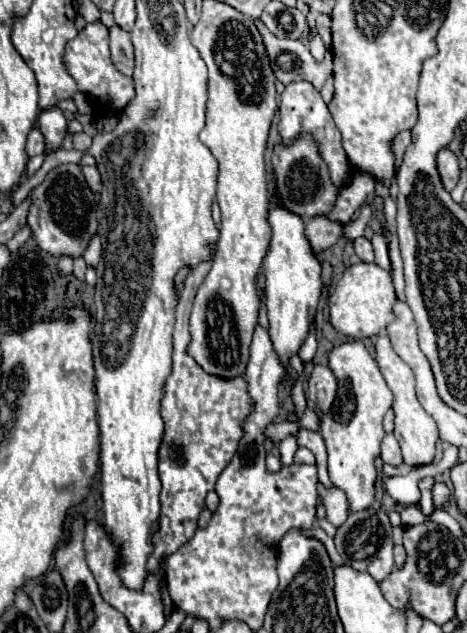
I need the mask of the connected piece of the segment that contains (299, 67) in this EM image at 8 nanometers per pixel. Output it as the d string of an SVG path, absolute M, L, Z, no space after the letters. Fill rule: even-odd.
M255 20L255 26L263 36L269 64L279 82L289 84L295 80L307 80L317 90L323 88L329 70L325 68L325 64L315 62L307 44L303 44L301 40L281 40L273 36L273 32L269 32L265 24L261 24L261 20Z

